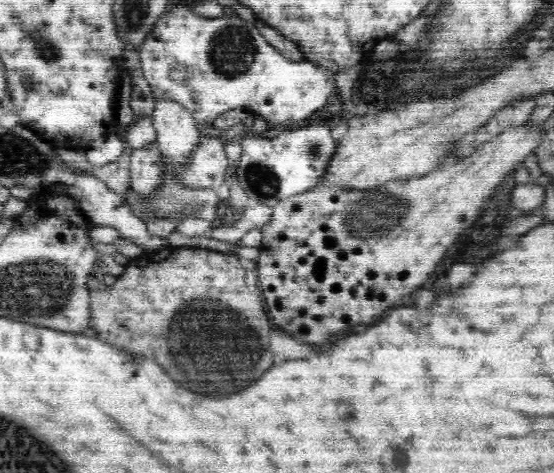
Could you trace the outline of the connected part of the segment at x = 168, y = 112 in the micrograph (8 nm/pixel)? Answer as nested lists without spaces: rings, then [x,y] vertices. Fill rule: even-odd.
[[[163,97],[154,102],[153,124],[156,131],[155,141],[163,153],[173,161],[186,155],[197,142],[199,123],[193,115],[172,97]]]

